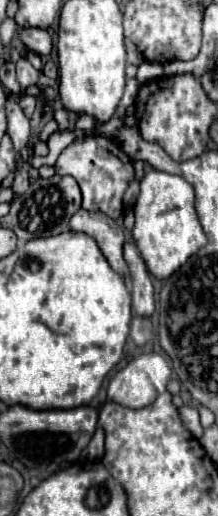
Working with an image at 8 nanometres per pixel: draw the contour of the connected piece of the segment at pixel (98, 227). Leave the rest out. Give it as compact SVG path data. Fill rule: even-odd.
M81 208L79 212L73 214L69 226L75 232L83 232L91 236L101 248L101 252L105 254L105 258L111 262L111 268L119 272L123 278L129 276L129 268L123 258L125 232L111 218L97 214L97 212L87 212Z

